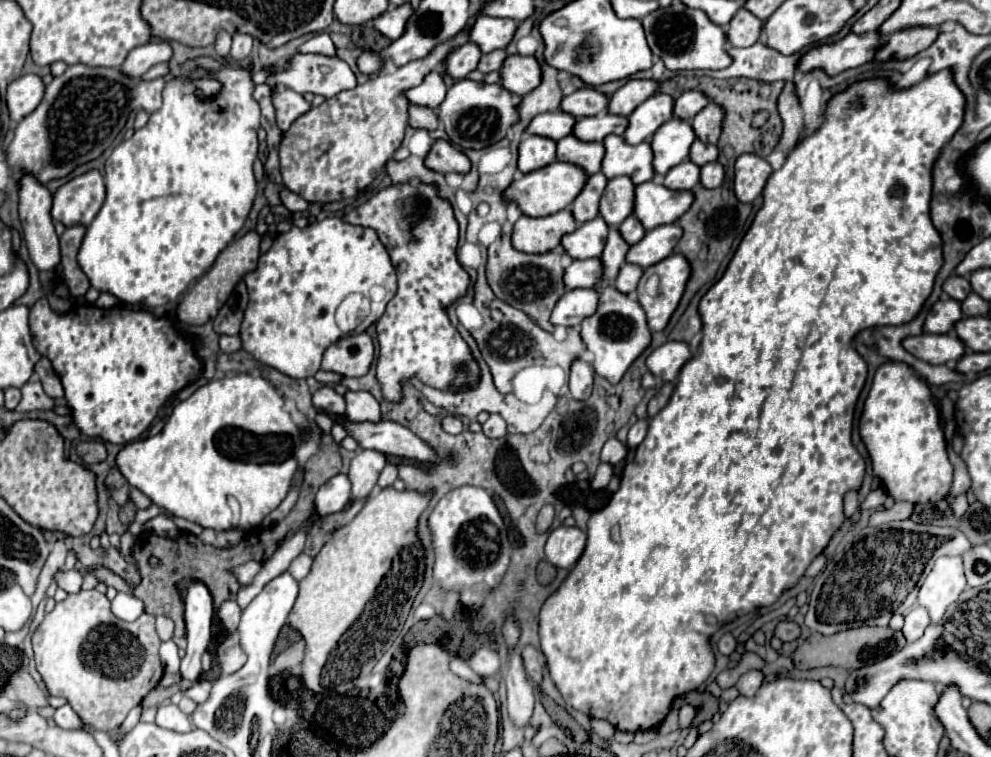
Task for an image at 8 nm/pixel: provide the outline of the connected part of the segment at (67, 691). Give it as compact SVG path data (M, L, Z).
M90 589L80 591L76 595L68 595L62 603L56 603L54 611L44 617L40 627L32 635L32 647L34 647L34 661L36 669L42 675L42 681L46 685L48 695L52 697L64 697L72 709L80 715L84 723L84 731L112 731L116 729L130 709L140 705L144 695L156 687L160 681L164 667L158 657L160 639L154 629L154 615L142 613L136 621L128 623L118 619L110 611L110 601L104 593Z

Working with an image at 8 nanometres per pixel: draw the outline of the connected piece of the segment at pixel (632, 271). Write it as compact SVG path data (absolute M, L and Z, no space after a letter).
M624 263L620 267L620 273L618 273L618 279L616 279L616 289L622 291L622 293L632 293L638 285L638 279L642 277L642 267L638 265L630 265L630 263Z

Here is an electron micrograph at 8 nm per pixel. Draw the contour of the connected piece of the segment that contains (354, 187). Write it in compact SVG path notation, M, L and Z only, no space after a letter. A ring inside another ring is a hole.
M460 31L452 41L438 45L426 59L410 61L390 73L380 73L364 85L340 91L322 105L306 111L306 115L300 115L290 129L282 133L280 141L280 173L284 187L310 203L344 201L366 189L404 139L410 103L402 97L402 91L420 85L424 75L436 69L456 43L466 43L466 31Z

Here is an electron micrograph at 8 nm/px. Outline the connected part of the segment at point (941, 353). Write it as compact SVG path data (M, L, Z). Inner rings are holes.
M952 331L944 335L922 333L914 337L906 337L902 339L902 347L906 347L906 351L912 353L914 357L926 363L932 363L932 365L944 365L948 361L958 361L964 353L962 341Z

